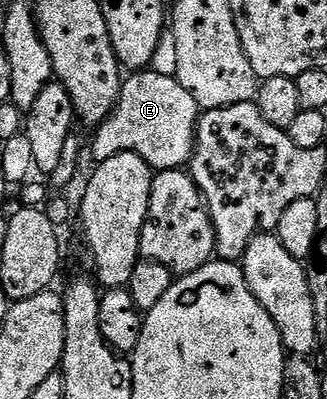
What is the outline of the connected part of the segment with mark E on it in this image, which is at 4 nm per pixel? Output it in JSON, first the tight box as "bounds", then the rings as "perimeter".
{"bounds":[91,70,199,172],"perimeter":[[[153,70],[130,74],[122,82],[121,96],[113,107],[113,114],[96,132],[97,140],[91,143],[91,155],[93,151],[97,163],[124,151],[134,151],[158,172],[184,168],[193,158],[199,118],[196,99],[172,74]]]}

